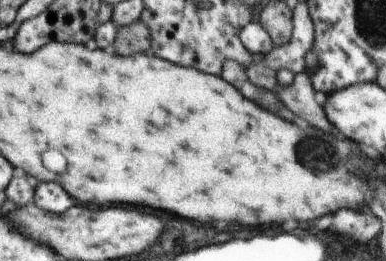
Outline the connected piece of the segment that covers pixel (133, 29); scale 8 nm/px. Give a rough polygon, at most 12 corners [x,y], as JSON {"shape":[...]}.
{"shape":[[138,20],[117,28],[115,53],[149,53],[149,29]]}

